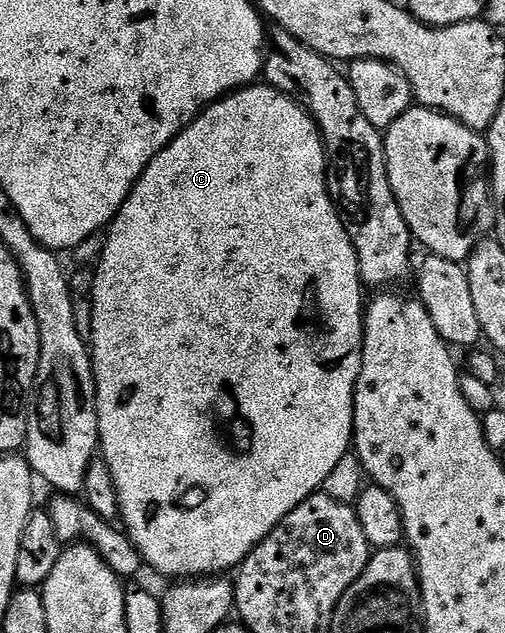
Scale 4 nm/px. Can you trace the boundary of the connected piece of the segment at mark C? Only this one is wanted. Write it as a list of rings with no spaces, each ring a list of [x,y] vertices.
[[[253,83],[253,84],[250,84],[250,85],[245,85],[245,86],[244,86],[244,88],[243,88],[243,89],[238,89],[238,90],[236,90],[236,92],[235,92],[235,93],[229,93],[229,94],[228,94],[228,96],[227,96],[227,97],[221,97],[221,98],[220,98],[220,100],[218,100],[218,101],[215,101],[215,103],[214,103],[214,104],[212,104],[212,105],[209,105],[209,106],[208,106],[208,108],[206,108],[206,109],[201,109],[201,110],[200,110],[200,112],[199,112],[199,113],[197,113],[197,115],[196,115],[196,117],[195,117],[195,119],[193,119],[193,121],[192,121],[192,122],[191,122],[191,123],[190,123],[190,124],[189,124],[189,125],[185,125],[185,126],[184,126],[184,130],[182,130],[182,132],[181,132],[181,133],[179,133],[179,135],[178,135],[178,136],[177,136],[177,137],[176,137],[176,138],[174,138],[174,140],[173,140],[173,141],[172,141],[172,142],[171,142],[171,143],[169,143],[169,145],[167,145],[167,146],[166,146],[166,148],[164,148],[164,150],[162,150],[162,151],[161,151],[161,152],[160,152],[160,153],[159,153],[159,155],[158,155],[158,156],[156,156],[156,157],[155,157],[155,159],[153,159],[153,161],[152,161],[152,162],[150,162],[150,163],[149,163],[149,165],[148,165],[148,166],[147,166],[147,167],[146,167],[146,171],[142,171],[142,175],[141,175],[141,176],[140,176],[140,177],[139,177],[139,178],[138,178],[138,179],[137,179],[137,180],[136,180],[136,186],[134,186],[134,188],[133,188],[133,189],[132,189],[132,190],[131,190],[131,191],[130,191],[130,195],[129,195],[129,196],[128,196],[128,198],[127,198],[127,199],[126,199],[126,203],[122,203],[122,207],[121,207],[121,208],[120,208],[120,210],[119,210],[119,211],[118,211],[118,215],[117,215],[117,216],[116,216],[116,218],[114,218],[114,219],[113,219],[113,220],[112,220],[112,224],[111,224],[111,225],[109,225],[109,226],[108,226],[108,228],[107,228],[107,230],[106,230],[106,236],[105,236],[105,238],[104,238],[104,250],[103,250],[103,251],[102,251],[102,255],[101,255],[101,256],[100,256],[100,260],[99,260],[99,261],[97,261],[97,262],[95,262],[95,265],[94,265],[94,270],[95,270],[95,277],[94,277],[94,279],[93,279],[93,289],[92,289],[92,292],[91,292],[91,294],[90,294],[90,300],[91,300],[91,302],[92,302],[92,336],[91,336],[91,338],[90,338],[90,352],[91,352],[91,354],[92,354],[92,374],[93,374],[93,375],[94,375],[94,379],[95,379],[95,380],[96,380],[96,410],[97,410],[97,411],[98,411],[98,419],[99,419],[99,420],[100,420],[100,443],[99,443],[99,446],[98,446],[98,449],[99,449],[99,452],[100,452],[100,453],[101,453],[101,454],[102,454],[102,460],[103,460],[103,461],[104,461],[104,462],[105,462],[105,463],[107,463],[107,465],[108,465],[108,466],[109,466],[109,467],[110,467],[110,475],[111,475],[111,476],[112,476],[112,482],[113,482],[113,483],[114,483],[114,487],[115,487],[115,488],[116,488],[116,498],[117,498],[117,499],[118,499],[118,507],[119,507],[119,508],[120,508],[120,516],[119,516],[119,520],[120,520],[120,521],[121,521],[121,522],[122,522],[122,528],[123,528],[123,530],[124,530],[124,532],[125,532],[125,533],[127,533],[127,535],[128,535],[128,538],[130,538],[130,540],[132,540],[132,542],[133,542],[133,543],[134,543],[134,547],[135,547],[135,548],[136,548],[136,550],[138,550],[138,551],[139,551],[139,552],[140,552],[140,556],[141,556],[141,558],[142,558],[142,561],[143,561],[143,564],[144,564],[144,565],[145,565],[145,566],[147,566],[147,568],[148,568],[148,565],[149,565],[149,567],[150,567],[150,568],[152,568],[152,569],[157,569],[157,571],[158,571],[158,572],[160,572],[160,573],[165,573],[165,575],[166,575],[166,576],[168,576],[168,577],[172,577],[172,578],[168,578],[168,579],[199,579],[199,578],[201,578],[201,577],[203,577],[203,576],[205,576],[205,575],[224,575],[224,574],[227,574],[227,573],[228,573],[228,572],[229,572],[229,571],[228,571],[228,570],[227,570],[227,569],[232,569],[232,570],[235,570],[235,569],[236,569],[236,568],[237,568],[237,567],[238,567],[238,566],[240,566],[240,565],[241,565],[241,563],[242,563],[242,562],[243,562],[243,561],[244,561],[244,560],[245,560],[245,559],[246,559],[246,558],[248,558],[248,556],[249,556],[249,555],[250,555],[250,551],[254,551],[254,547],[258,547],[258,543],[262,543],[262,542],[263,542],[263,541],[265,541],[265,540],[266,540],[266,538],[267,538],[267,537],[269,537],[269,535],[271,535],[271,534],[272,534],[272,532],[273,532],[273,531],[274,531],[274,527],[278,527],[278,523],[282,523],[282,519],[286,519],[286,515],[290,515],[290,511],[294,511],[294,507],[298,507],[298,503],[302,503],[302,502],[303,502],[303,501],[304,501],[304,500],[306,500],[306,499],[307,499],[307,497],[308,497],[308,496],[310,496],[310,494],[311,494],[311,493],[318,493],[318,492],[321,492],[321,490],[323,490],[323,488],[324,488],[324,484],[325,484],[325,483],[326,483],[326,475],[330,475],[330,471],[334,471],[334,467],[335,467],[335,465],[337,465],[337,464],[338,464],[338,462],[340,462],[340,460],[342,460],[342,458],[344,458],[344,457],[345,457],[345,456],[346,456],[346,454],[347,454],[347,453],[348,453],[348,452],[349,452],[349,451],[350,451],[350,450],[351,450],[351,449],[352,449],[352,419],[353,419],[353,417],[354,417],[354,395],[355,395],[355,394],[356,394],[356,380],[357,380],[357,379],[358,379],[358,375],[359,375],[359,374],[360,374],[360,368],[361,368],[361,367],[362,367],[362,351],[363,351],[363,350],[364,350],[364,314],[365,314],[365,312],[366,312],[366,296],[365,296],[365,297],[364,297],[364,293],[363,293],[363,291],[364,291],[364,292],[365,292],[365,290],[364,290],[364,289],[363,289],[363,288],[362,288],[362,282],[361,282],[361,279],[360,279],[360,268],[359,268],[359,267],[358,267],[358,255],[357,255],[357,254],[356,254],[356,252],[355,252],[355,251],[354,251],[354,247],[353,247],[353,246],[352,246],[352,240],[351,240],[351,239],[350,239],[350,235],[349,235],[349,234],[348,234],[348,227],[347,227],[347,225],[345,225],[345,224],[344,224],[344,218],[343,218],[343,216],[341,216],[341,214],[340,214],[340,213],[339,213],[339,212],[338,212],[338,210],[337,210],[337,207],[336,207],[336,203],[335,203],[335,201],[333,201],[333,199],[332,199],[332,197],[331,197],[331,195],[330,195],[330,194],[329,194],[329,193],[328,193],[328,174],[327,174],[327,171],[328,171],[328,161],[327,161],[327,159],[325,159],[325,158],[324,158],[324,141],[323,141],[323,139],[322,139],[322,138],[321,138],[321,137],[320,137],[320,128],[318,128],[318,126],[316,126],[316,121],[315,121],[315,119],[313,119],[313,117],[311,117],[311,115],[309,115],[309,114],[308,114],[308,110],[307,110],[307,109],[305,109],[305,108],[304,108],[304,106],[303,106],[303,105],[301,105],[301,104],[300,104],[300,102],[299,102],[299,101],[297,101],[297,100],[295,100],[295,99],[293,99],[293,98],[291,98],[291,97],[289,97],[289,96],[288,96],[288,94],[286,94],[286,93],[279,93],[279,92],[278,92],[278,91],[277,91],[277,90],[276,90],[276,89],[273,89],[273,88],[272,88],[272,86],[271,86],[271,85],[269,85],[269,84],[267,84],[267,83]]]

